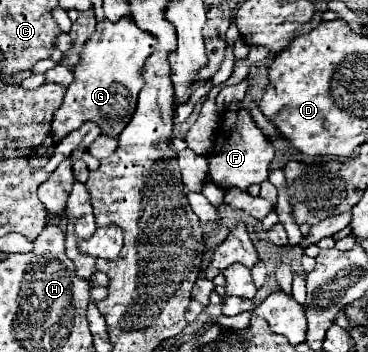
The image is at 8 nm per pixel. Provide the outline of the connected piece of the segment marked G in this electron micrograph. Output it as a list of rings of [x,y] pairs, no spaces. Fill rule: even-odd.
[[[121,18],[119,22],[97,22],[93,36],[81,52],[81,62],[73,70],[75,80],[67,88],[65,98],[53,116],[51,136],[55,136],[55,142],[77,130],[87,120],[97,122],[103,134],[117,136],[135,112],[137,94],[145,84],[141,78],[141,66],[153,52],[153,46],[157,46],[157,38],[141,30],[133,18]]]

